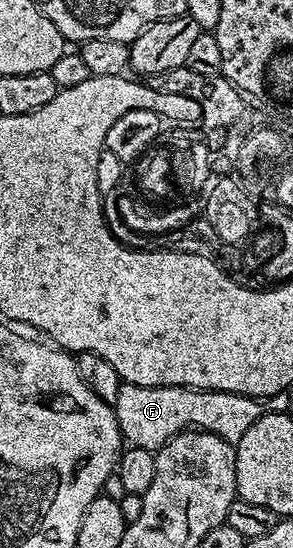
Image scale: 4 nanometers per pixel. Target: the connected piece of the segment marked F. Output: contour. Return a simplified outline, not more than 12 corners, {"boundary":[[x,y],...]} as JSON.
{"boundary":[[121,384],[120,436],[161,449],[207,431],[238,442],[262,412],[240,393]]}

